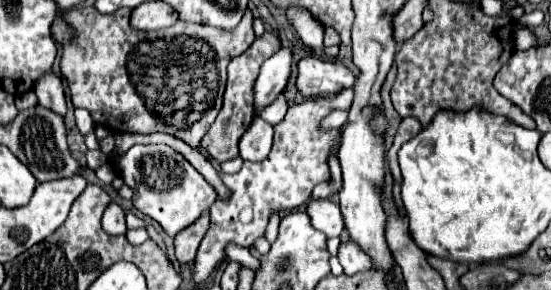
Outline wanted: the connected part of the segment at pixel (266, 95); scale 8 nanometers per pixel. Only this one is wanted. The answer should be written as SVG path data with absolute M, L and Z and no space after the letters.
M282 48L262 64L260 76L254 84L254 118L258 118L260 112L278 98L278 94L282 94L290 76L290 66L292 52L288 48Z

